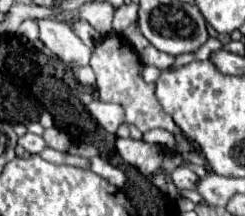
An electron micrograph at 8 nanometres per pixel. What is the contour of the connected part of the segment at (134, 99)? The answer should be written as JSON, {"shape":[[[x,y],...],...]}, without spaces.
{"shape":[[[108,35],[104,37],[104,41],[94,49],[92,59],[90,59],[90,67],[96,73],[96,87],[98,87],[98,97],[102,101],[112,101],[112,103],[120,103],[126,111],[126,119],[128,123],[134,123],[141,132],[152,129],[166,129],[174,135],[176,139],[176,147],[170,153],[182,153],[182,151],[196,151],[194,145],[182,135],[182,131],[176,127],[176,123],[172,121],[170,115],[166,115],[162,111],[162,107],[158,105],[156,97],[154,97],[154,83],[144,83],[140,77],[140,57],[136,55],[136,51],[132,49],[132,45],[122,37],[122,35]]]}

